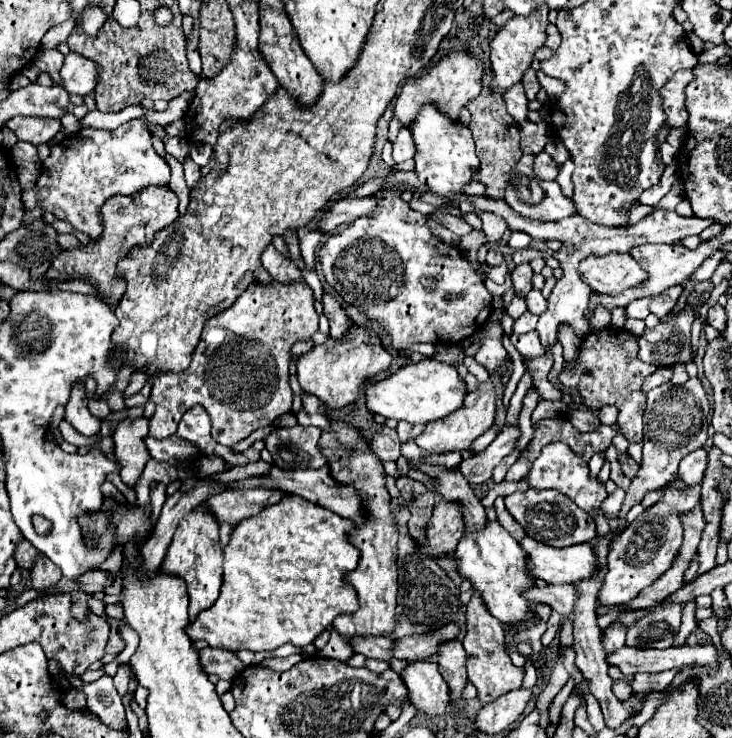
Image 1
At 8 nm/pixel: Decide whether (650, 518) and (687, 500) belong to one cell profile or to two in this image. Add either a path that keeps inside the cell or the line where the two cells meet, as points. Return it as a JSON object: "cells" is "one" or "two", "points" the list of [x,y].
{"cells":"one","points":[[689,501]]}

